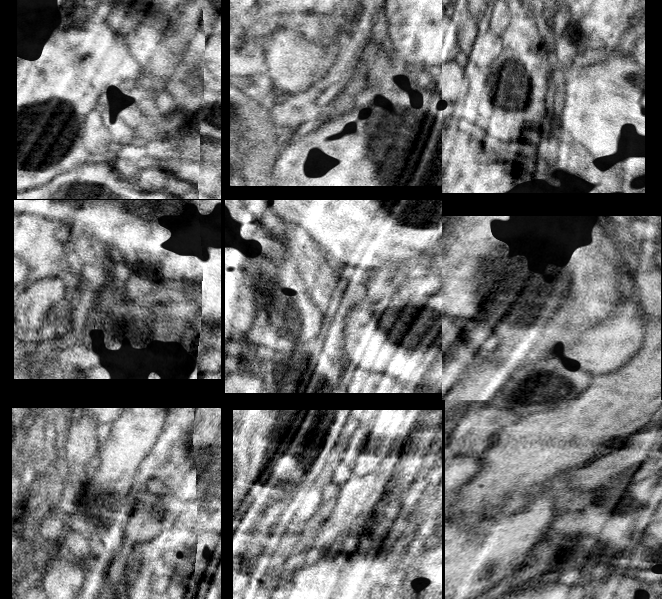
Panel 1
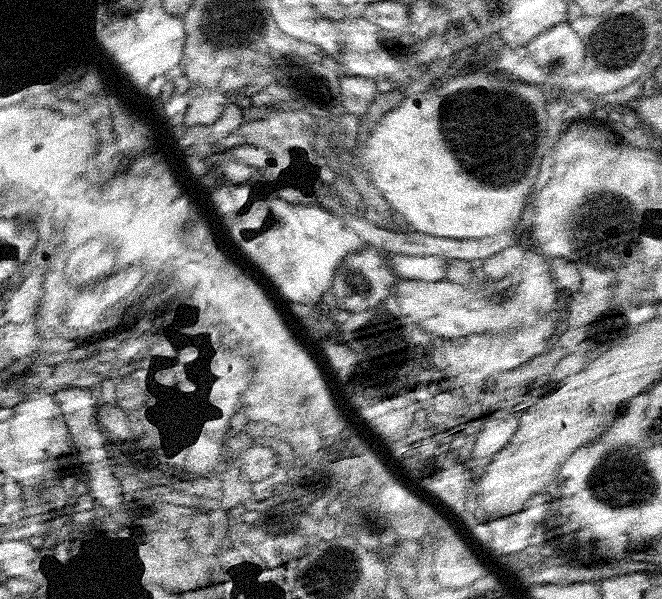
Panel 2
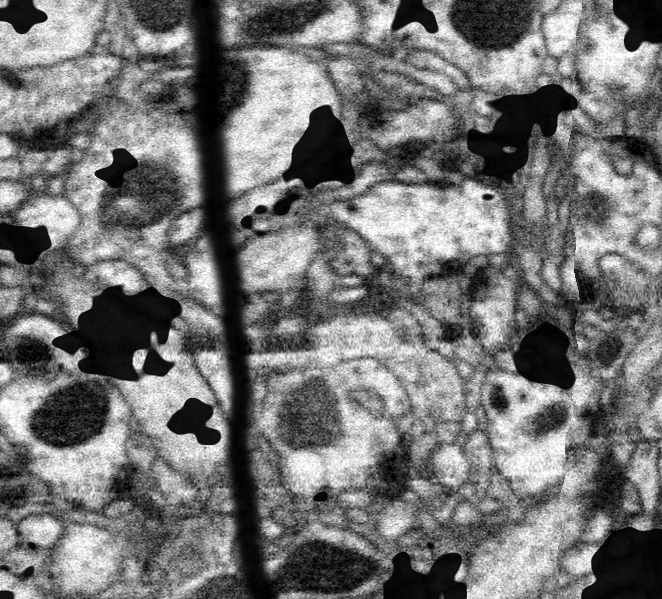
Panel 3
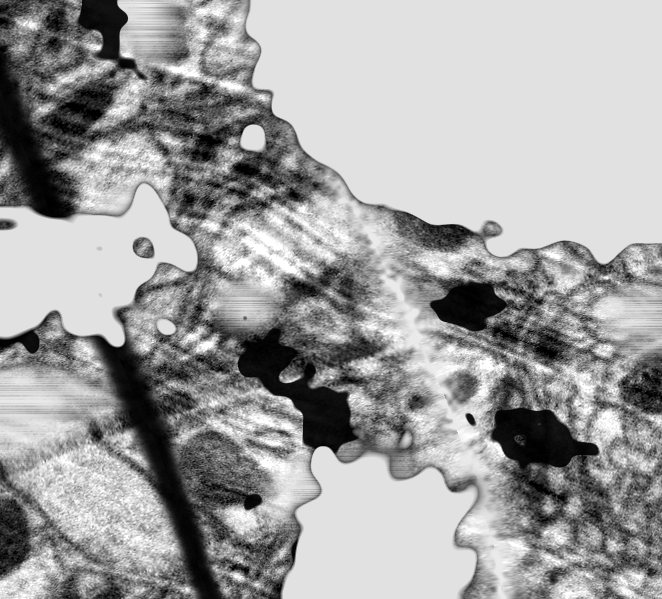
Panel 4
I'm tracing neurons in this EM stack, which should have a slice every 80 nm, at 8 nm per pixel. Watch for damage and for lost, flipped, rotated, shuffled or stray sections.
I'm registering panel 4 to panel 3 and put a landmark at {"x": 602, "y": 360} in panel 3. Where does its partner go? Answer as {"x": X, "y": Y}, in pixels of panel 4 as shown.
{"x": 502, "y": 348}

